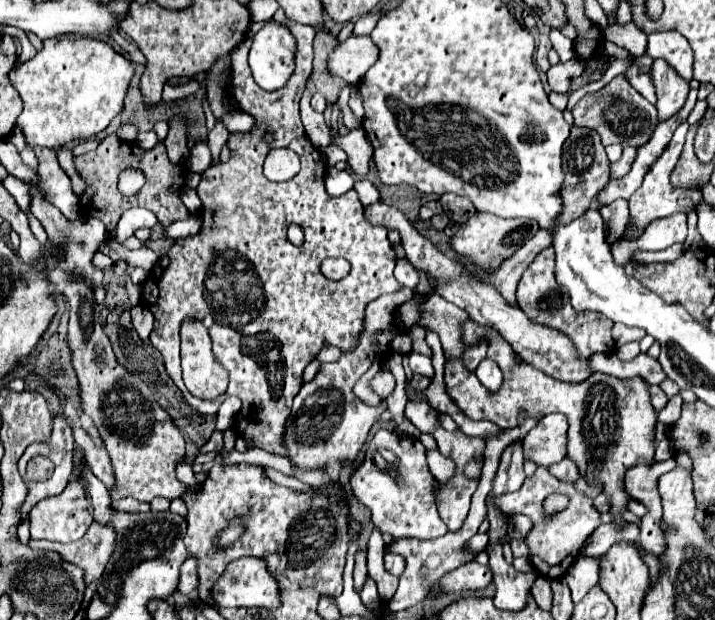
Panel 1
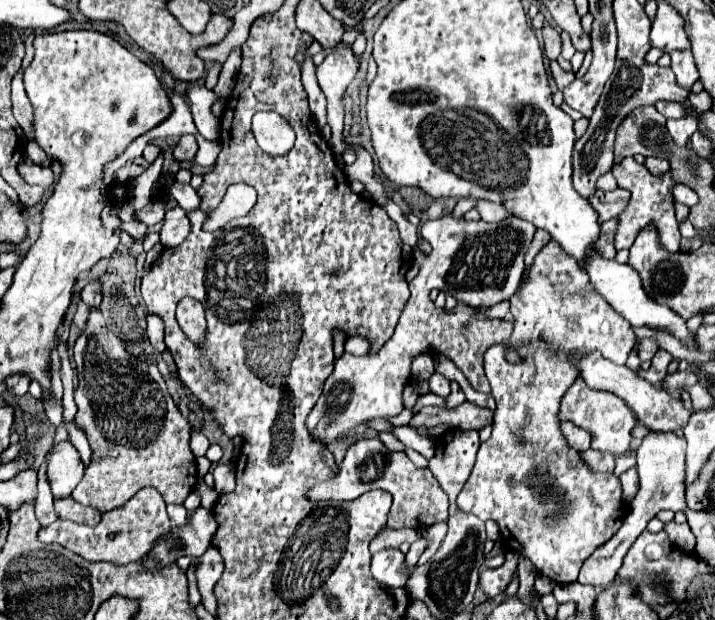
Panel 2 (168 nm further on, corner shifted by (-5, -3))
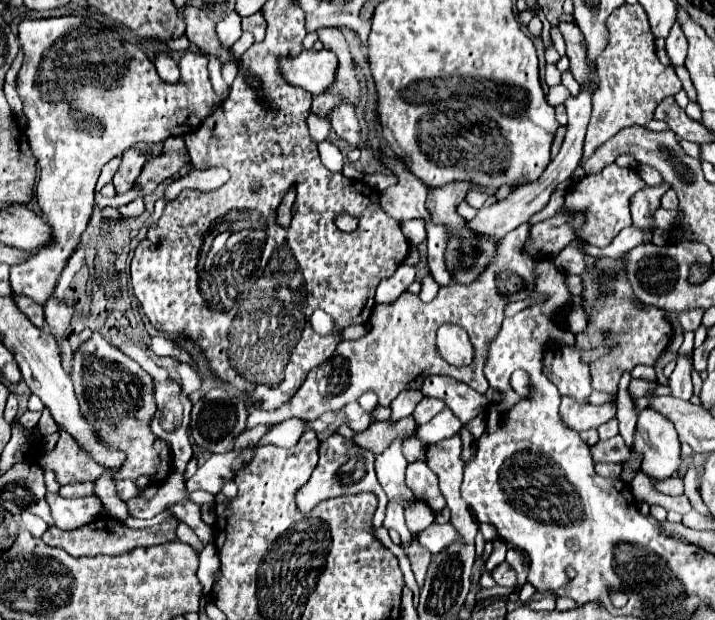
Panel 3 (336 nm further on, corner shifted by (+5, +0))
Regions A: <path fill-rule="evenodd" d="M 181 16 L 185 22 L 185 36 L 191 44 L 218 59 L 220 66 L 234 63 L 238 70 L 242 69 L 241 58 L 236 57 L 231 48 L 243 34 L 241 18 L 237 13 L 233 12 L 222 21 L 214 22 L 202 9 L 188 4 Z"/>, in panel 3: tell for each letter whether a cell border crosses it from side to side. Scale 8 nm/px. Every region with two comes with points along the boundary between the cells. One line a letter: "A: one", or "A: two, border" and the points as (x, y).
A: two, border (217, 22), (215, 24), (217, 38), (224, 46), (230, 48)

